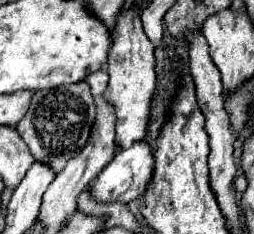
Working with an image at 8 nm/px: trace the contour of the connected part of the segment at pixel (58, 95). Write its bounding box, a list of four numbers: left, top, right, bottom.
[17,81,95,173]

